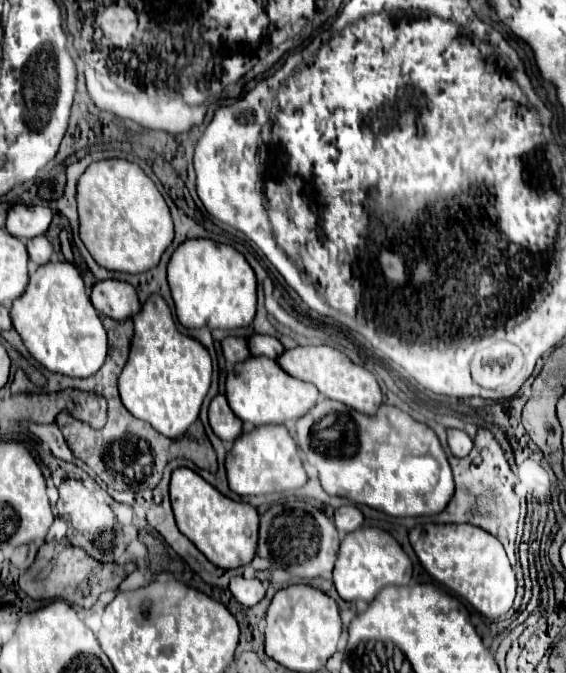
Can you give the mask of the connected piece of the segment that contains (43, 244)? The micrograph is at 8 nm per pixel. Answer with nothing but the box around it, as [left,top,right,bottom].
[26,235,54,265]

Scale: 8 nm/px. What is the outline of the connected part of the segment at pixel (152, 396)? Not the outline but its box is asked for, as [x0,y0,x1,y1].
[118,293,212,439]

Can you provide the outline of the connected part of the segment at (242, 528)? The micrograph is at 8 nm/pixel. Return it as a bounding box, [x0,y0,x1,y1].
[170,467,258,569]

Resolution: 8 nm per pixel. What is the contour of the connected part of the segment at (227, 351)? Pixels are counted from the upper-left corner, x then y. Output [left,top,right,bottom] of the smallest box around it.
[222,337,250,363]

